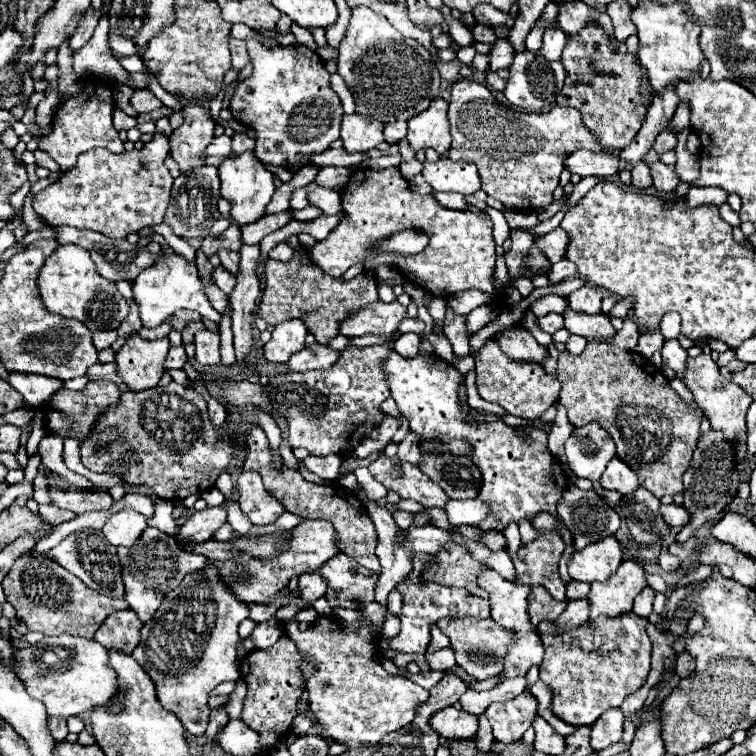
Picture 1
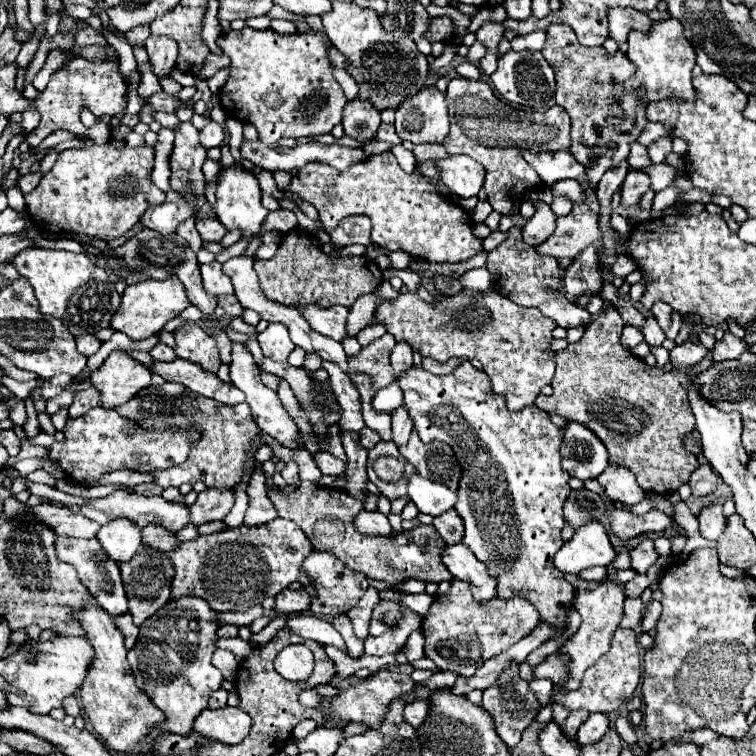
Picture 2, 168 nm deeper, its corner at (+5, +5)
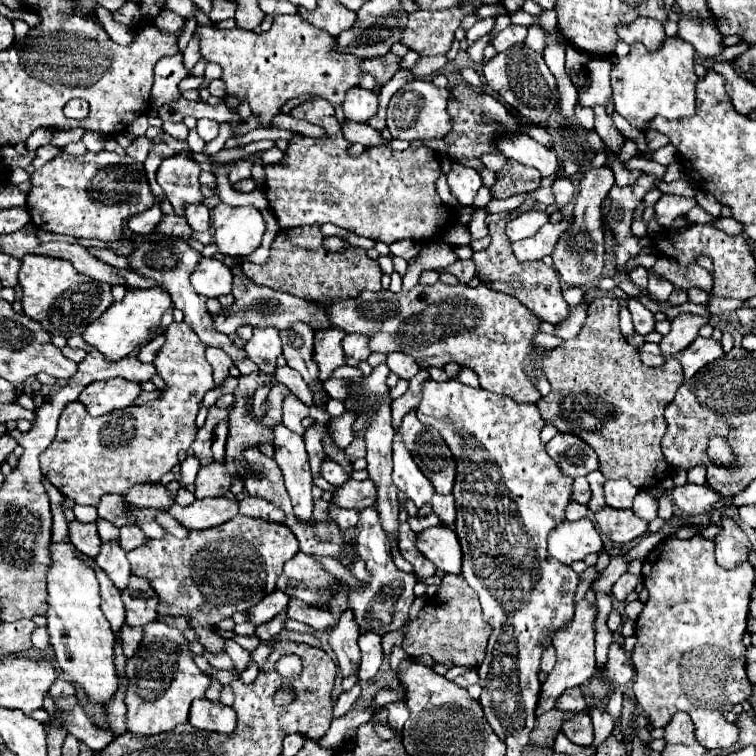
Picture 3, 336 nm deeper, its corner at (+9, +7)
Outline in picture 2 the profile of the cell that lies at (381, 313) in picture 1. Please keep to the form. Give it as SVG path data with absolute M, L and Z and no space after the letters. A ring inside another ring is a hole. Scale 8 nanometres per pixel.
M309 304L307 308L299 308L303 318L311 324L311 328L315 328L315 332L329 336L333 340L343 340L347 334L347 316L349 316L349 308L343 306L331 306L327 310Z

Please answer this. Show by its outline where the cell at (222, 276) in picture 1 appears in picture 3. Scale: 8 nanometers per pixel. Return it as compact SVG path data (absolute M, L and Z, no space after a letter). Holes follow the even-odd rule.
M201 258L199 268L191 276L191 284L193 284L197 294L203 294L207 298L217 298L221 294L231 292L233 274L231 274L231 268L227 268L219 260Z

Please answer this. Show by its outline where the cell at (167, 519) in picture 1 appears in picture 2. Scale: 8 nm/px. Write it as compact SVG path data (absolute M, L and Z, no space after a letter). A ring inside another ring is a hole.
M147 524L143 528L143 544L149 544L151 548L173 552L179 544L177 532L171 532L169 528L159 528L159 524Z

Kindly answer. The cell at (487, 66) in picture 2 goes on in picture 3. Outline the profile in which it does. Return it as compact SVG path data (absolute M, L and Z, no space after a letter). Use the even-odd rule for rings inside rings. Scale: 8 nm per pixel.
M485 34L485 36L477 38L477 40L467 48L469 56L471 56L475 62L483 62L483 50L485 50L485 46L487 46L489 42L491 42L491 34Z

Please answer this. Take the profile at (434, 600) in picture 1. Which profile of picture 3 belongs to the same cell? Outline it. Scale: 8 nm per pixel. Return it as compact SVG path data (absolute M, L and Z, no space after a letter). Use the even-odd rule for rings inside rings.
M365 632L359 636L359 650L361 650L361 666L359 666L359 680L367 682L371 680L381 662L383 662L383 650L381 650L381 636L375 632Z

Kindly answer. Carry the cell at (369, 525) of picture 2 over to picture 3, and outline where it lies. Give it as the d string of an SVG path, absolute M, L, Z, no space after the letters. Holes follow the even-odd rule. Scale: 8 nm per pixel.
M331 504L331 506L329 506L329 518L335 520L341 530L347 530L347 528L351 528L351 526L357 526L357 522L359 522L359 512L357 512L357 510L339 508L339 506Z

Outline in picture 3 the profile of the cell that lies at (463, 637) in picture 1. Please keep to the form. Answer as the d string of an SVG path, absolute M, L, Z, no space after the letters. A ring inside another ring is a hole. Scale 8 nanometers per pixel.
M445 574L439 586L439 592L427 600L415 620L409 620L403 626L403 642L401 648L417 658L429 654L437 664L447 668L451 666L471 666L477 668L485 658L487 638L491 634L491 626L485 624L483 612L479 606L479 598L473 588L457 574Z

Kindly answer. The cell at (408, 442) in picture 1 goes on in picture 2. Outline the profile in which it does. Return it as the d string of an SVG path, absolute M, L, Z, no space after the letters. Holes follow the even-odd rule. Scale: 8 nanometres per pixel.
M403 406L397 408L397 410L393 412L393 442L395 442L397 446L407 444L411 430L413 430L413 422L411 422L407 410L405 410Z

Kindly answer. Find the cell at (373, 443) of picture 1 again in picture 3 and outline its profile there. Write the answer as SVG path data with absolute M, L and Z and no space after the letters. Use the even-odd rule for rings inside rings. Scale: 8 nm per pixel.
M357 436L347 448L345 448L345 456L349 462L355 462L357 458L363 458L365 456L365 442L361 436Z

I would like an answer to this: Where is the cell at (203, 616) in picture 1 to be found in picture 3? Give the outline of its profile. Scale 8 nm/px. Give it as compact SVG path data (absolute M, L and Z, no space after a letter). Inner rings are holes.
M151 622L145 626L145 636L137 654L127 660L127 730L139 736L151 736L173 730L177 724L185 724L189 718L189 706L195 698L203 698L205 690L209 688L209 678L195 666L193 654L187 650L187 640L181 636L179 630L165 626L161 622Z

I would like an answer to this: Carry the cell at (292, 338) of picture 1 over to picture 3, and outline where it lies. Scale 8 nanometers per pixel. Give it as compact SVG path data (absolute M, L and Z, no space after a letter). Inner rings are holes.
M255 328L253 338L245 344L247 358L263 372L273 372L277 358L281 356L281 338L275 328Z

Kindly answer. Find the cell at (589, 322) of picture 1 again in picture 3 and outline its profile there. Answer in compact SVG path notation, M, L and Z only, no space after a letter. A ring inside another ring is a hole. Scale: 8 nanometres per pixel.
M499 220L489 226L489 238L491 244L473 254L473 262L477 268L477 278L485 284L491 286L497 292L505 292L513 298L517 298L523 306L527 306L537 318L543 322L555 324L561 322L567 316L567 302L561 296L561 286L559 286L559 274L545 262L519 262L511 250L511 242L505 234L505 220Z

